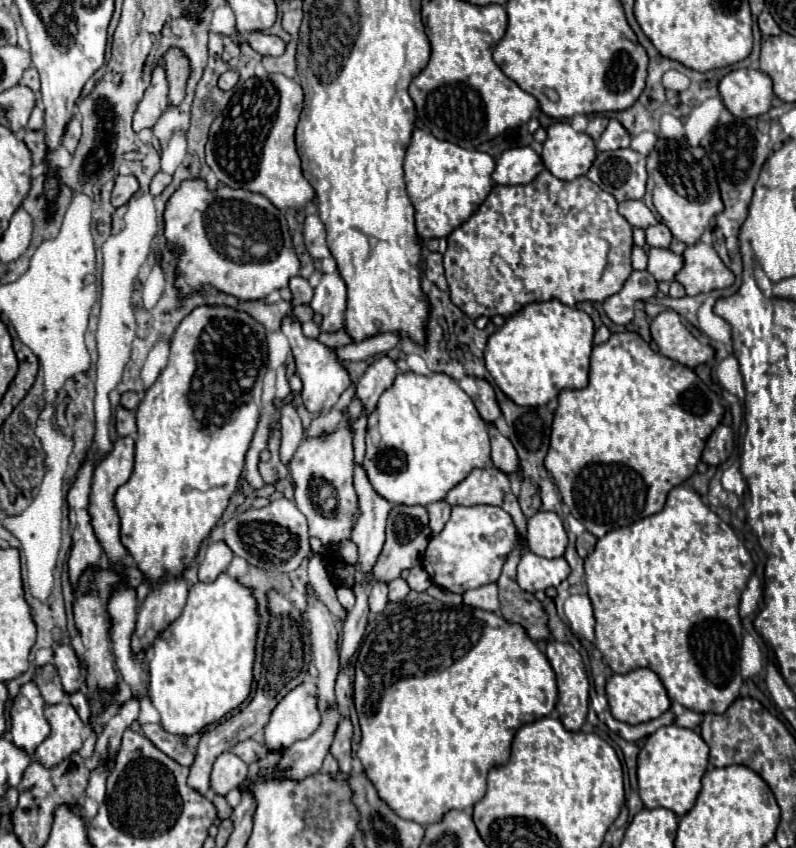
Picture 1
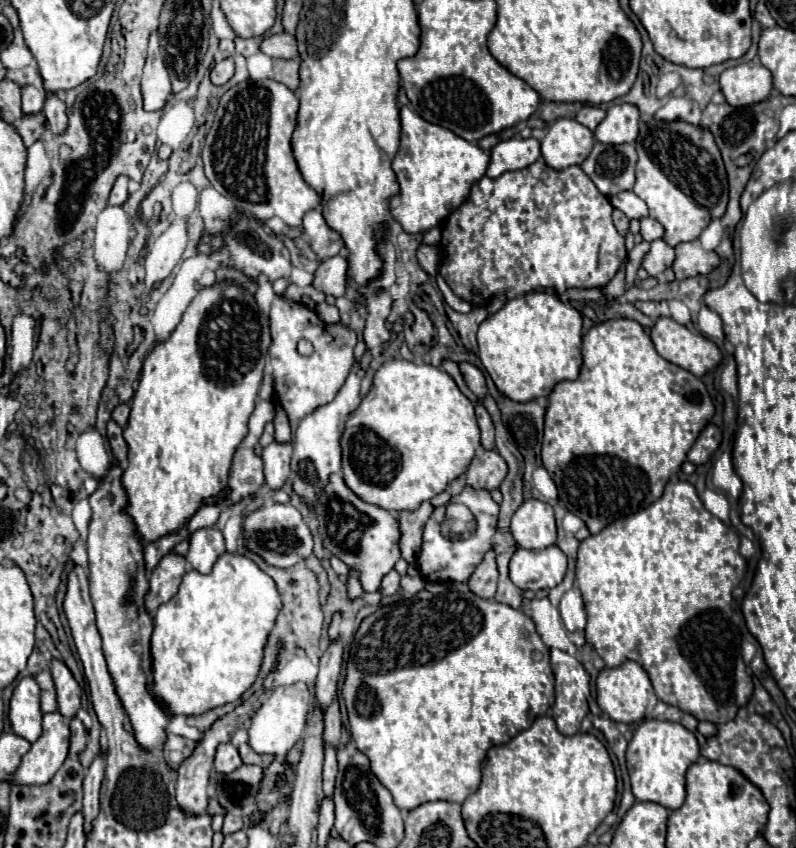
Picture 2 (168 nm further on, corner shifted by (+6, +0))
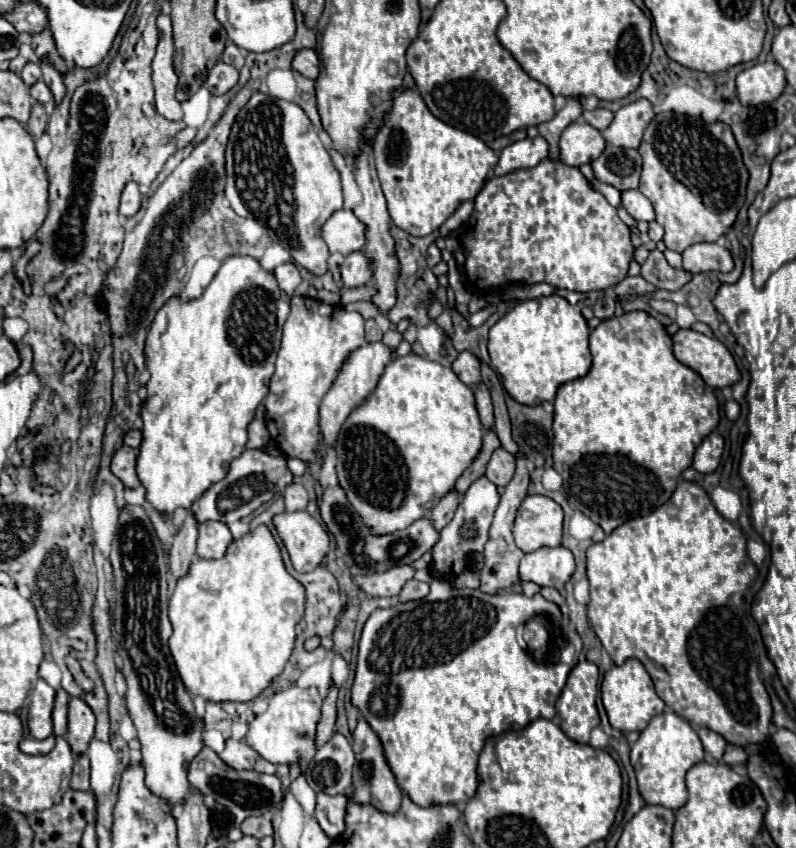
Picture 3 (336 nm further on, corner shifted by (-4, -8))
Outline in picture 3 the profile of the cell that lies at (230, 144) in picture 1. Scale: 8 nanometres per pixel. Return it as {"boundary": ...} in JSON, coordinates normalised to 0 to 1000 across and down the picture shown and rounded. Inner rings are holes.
{"boundary":[[[322,108],[314,113],[309,125],[299,132],[296,144],[289,156],[284,172],[284,222],[281,229],[299,255],[314,252],[332,264],[337,278],[357,290],[372,311],[387,316],[394,323],[407,323],[412,318],[412,292],[402,278],[402,267],[417,255],[417,250],[430,245],[430,222],[427,205],[417,193],[417,186],[399,163],[399,156],[382,130],[362,118],[342,116],[337,111]]]}

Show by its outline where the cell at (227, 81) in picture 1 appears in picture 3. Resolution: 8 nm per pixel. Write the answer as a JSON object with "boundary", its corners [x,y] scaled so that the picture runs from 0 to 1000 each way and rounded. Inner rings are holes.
{"boundary":[[[274,73],[264,83],[256,101],[264,106],[264,111],[276,113],[276,111],[284,111],[291,101],[296,101],[296,97],[299,97],[299,83],[291,75]]]}

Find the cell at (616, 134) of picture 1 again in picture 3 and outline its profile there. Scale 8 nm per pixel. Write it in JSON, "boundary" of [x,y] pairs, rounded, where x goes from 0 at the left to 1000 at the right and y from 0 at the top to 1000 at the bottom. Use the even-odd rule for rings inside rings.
{"boundary":[[[799,118],[789,125],[781,125],[769,146],[756,156],[761,170],[779,175],[804,175],[807,158],[817,142],[822,139],[819,123],[814,118]]]}

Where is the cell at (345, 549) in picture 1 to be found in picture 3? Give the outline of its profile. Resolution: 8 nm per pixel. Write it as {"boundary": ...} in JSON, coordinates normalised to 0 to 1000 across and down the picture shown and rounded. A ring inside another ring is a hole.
{"boundary":[[[505,667],[505,670],[490,670],[490,675],[470,675],[460,679],[447,679],[445,686],[460,700],[475,705],[495,705],[503,700],[505,691],[518,682],[520,682],[520,670]]]}

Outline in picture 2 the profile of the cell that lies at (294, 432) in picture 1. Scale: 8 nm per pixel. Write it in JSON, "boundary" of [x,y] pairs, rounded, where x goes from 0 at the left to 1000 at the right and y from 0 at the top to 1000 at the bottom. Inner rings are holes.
{"boundary":[[[342,521],[329,531],[329,542],[332,542],[332,561],[334,571],[339,578],[354,578],[357,571],[362,568],[364,561],[364,538],[367,538],[367,526],[349,526]]]}

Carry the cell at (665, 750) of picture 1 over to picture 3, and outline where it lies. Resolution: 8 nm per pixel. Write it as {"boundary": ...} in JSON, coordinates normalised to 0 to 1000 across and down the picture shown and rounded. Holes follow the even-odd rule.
{"boundary":[[[847,840],[827,842],[804,863],[802,875],[794,880],[791,889],[794,903],[802,917],[802,932],[812,948],[829,948],[842,955],[852,955],[862,948],[862,910],[884,896],[884,880],[872,863],[872,858]]]}

